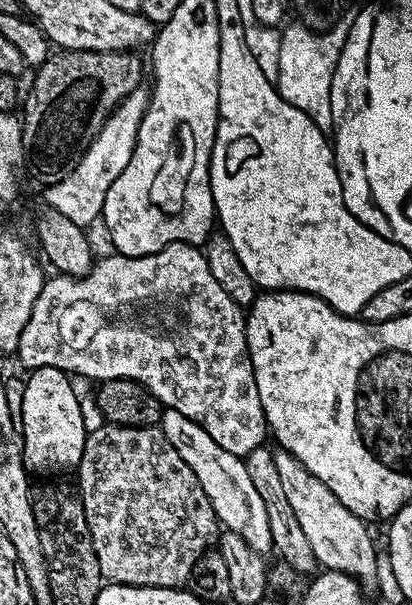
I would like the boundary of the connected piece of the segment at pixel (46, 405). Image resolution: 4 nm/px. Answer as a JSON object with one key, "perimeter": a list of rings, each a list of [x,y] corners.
{"perimeter":[[[43,366],[40,369],[36,369],[31,371],[27,378],[25,379],[24,390],[23,390],[23,398],[22,404],[19,411],[19,423],[20,423],[20,435],[22,445],[24,447],[24,463],[28,467],[29,471],[36,472],[36,470],[41,470],[42,473],[48,474],[44,476],[50,476],[53,470],[68,470],[70,468],[75,469],[79,467],[82,458],[82,452],[85,450],[85,440],[87,438],[88,433],[84,428],[84,422],[82,422],[82,412],[80,406],[80,396],[77,395],[72,384],[71,384],[71,377],[63,370],[56,369],[53,366]]]}

